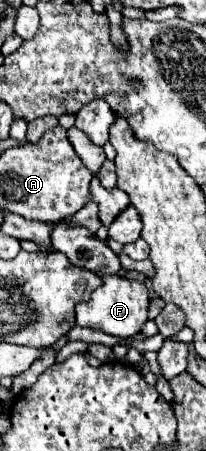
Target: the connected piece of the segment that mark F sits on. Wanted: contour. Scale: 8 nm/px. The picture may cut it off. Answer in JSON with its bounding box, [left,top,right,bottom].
[77,276,149,336]

